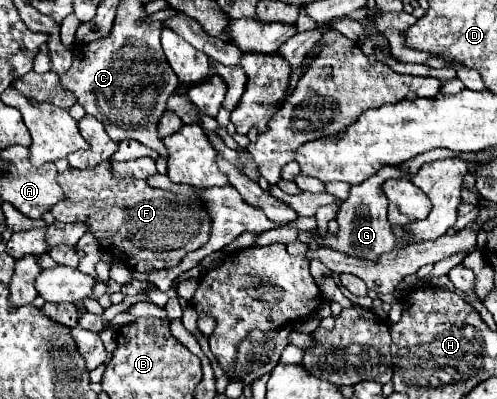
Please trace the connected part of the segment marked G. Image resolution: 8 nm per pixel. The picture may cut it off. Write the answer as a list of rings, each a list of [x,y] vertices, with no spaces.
[[[382,166],[374,176],[366,178],[358,186],[352,186],[348,198],[338,210],[338,224],[340,224],[338,238],[326,236],[324,244],[328,244],[332,250],[340,250],[368,260],[376,260],[382,252],[394,250],[394,236],[390,236],[390,222],[386,218],[388,198],[382,194],[382,184],[388,178],[410,178],[410,172],[402,170],[400,166]]]

